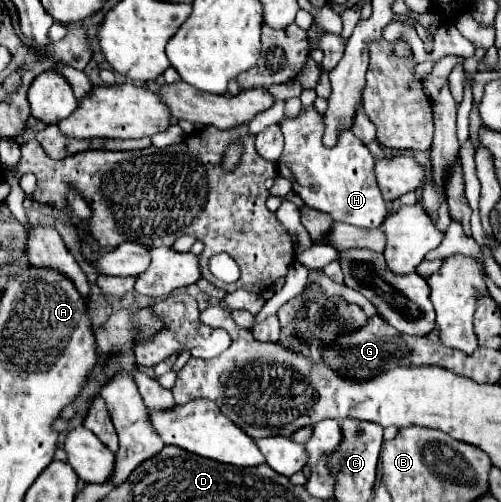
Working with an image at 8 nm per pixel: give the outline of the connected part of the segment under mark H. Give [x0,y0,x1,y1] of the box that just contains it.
[277,106,389,228]

